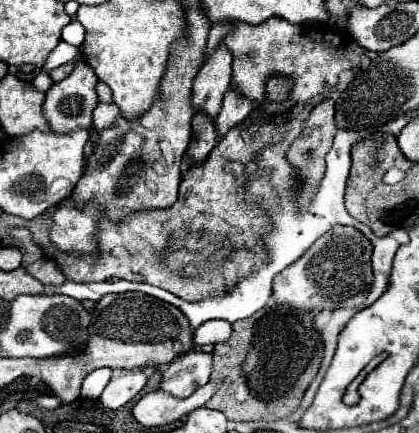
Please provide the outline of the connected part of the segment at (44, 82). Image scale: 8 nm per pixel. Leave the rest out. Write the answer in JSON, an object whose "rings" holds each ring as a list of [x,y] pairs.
{"rings":[[[41,70],[41,72],[31,80],[31,86],[33,86],[33,88],[39,88],[41,92],[47,92],[47,90],[51,88],[51,84],[53,84],[51,76],[49,76],[47,72],[43,72],[43,70]]]}

